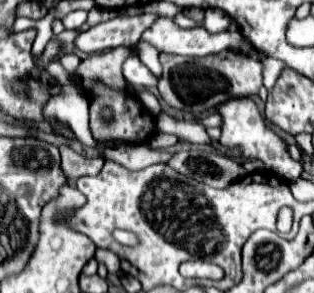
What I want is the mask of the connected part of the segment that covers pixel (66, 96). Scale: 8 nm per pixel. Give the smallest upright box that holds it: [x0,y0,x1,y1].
[43,84,99,154]

